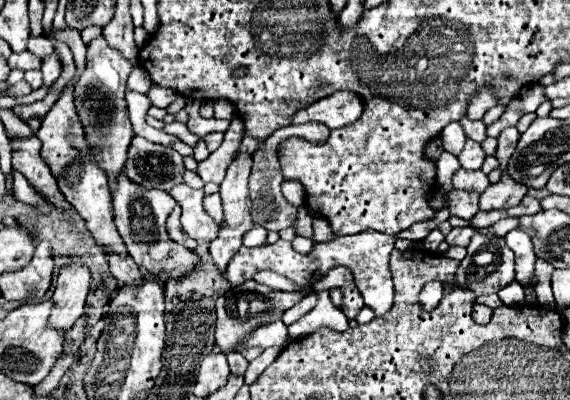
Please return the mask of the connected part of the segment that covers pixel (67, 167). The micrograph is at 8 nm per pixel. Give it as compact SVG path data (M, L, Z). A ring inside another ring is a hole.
M66 28L62 32L52 32L54 38L66 42L74 54L76 62L76 76L74 80L64 88L58 102L52 106L52 110L44 116L42 126L38 130L38 138L42 142L42 158L46 160L50 172L58 180L58 186L64 194L64 198L74 206L74 210L84 218L86 228L92 232L96 244L108 246L112 252L118 252L126 256L126 244L122 242L122 236L118 234L114 220L112 220L112 208L110 208L110 186L106 172L102 172L98 160L94 160L92 148L86 144L86 134L82 128L82 122L78 120L78 112L74 106L74 84L78 82L78 76L86 68L86 44L80 40L80 32L74 28Z

